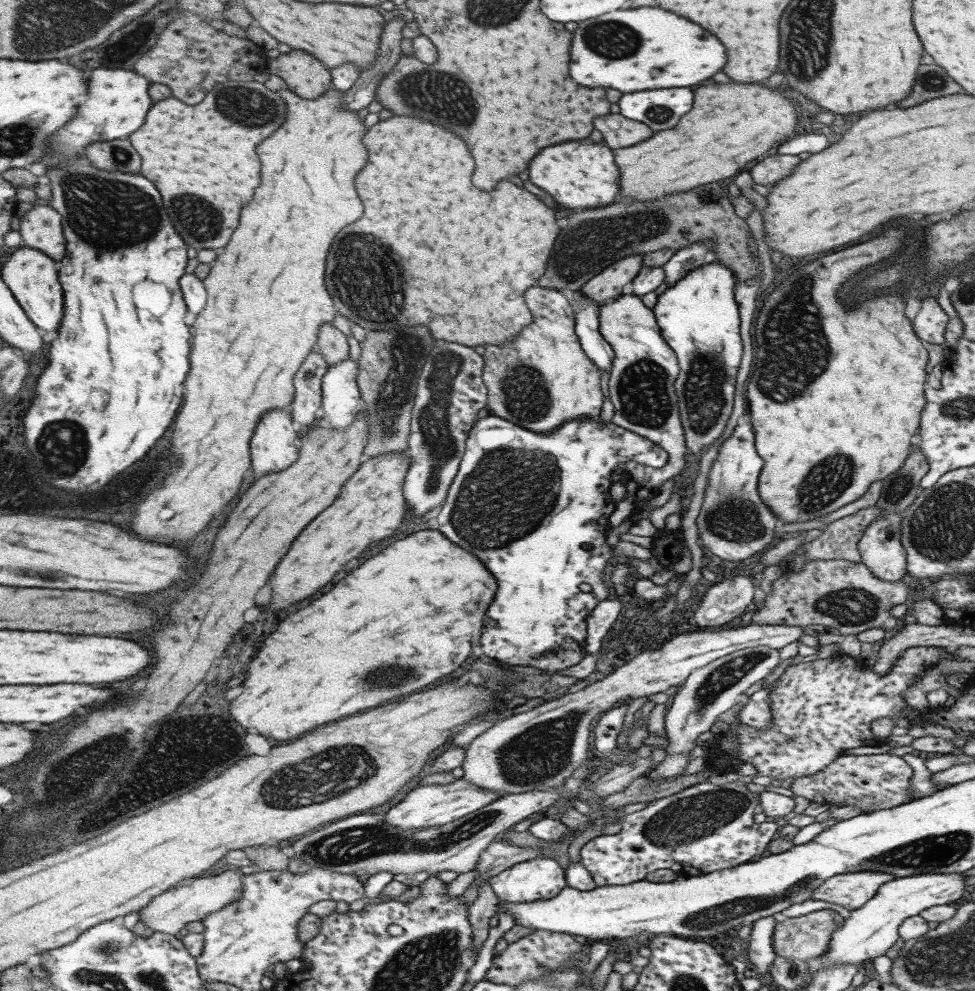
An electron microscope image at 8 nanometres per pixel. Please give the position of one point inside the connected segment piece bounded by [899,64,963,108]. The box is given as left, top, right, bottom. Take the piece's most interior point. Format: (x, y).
(930, 82)

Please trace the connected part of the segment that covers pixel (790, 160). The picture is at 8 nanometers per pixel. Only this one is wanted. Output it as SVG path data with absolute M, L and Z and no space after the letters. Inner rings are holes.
M771 152L757 160L748 169L752 181L770 187L792 173L792 168L800 161L797 155L776 154Z

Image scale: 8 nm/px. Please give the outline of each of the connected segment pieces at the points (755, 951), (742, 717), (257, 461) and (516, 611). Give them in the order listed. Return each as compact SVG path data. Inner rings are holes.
M778 915L764 916L751 923L746 958L753 964L753 972L765 974L770 969L776 954L773 950L772 934Z
M770 684L765 689L759 689L753 692L745 704L737 713L737 718L742 724L745 724L755 730L767 730L771 728L771 713L769 713L768 692L772 689Z
M271 409L259 417L247 446L257 476L283 470L297 458L296 431L289 409Z
M483 412L480 417L473 423L471 430L465 441L464 453L458 464L457 472L450 482L447 489L447 496L443 501L441 510L436 516L437 524L439 524L439 532L451 540L453 544L457 544L459 548L471 552L473 556L477 556L485 568L495 576L497 580L497 592L493 602L489 604L485 618L483 618L483 628L481 628L481 650L483 654L487 654L489 658L497 660L499 664L527 664L533 668L539 668L547 674L553 674L556 670L563 670L577 664L586 654L585 652L585 635L586 635L586 618L588 614L595 608L595 605L605 600L608 590L602 583L602 567L609 558L611 558L611 547L605 543L607 534L608 518L615 508L615 503L609 496L609 486L612 484L611 473L623 466L626 462L632 460L651 468L661 468L667 460L667 453L650 440L634 435L630 430L622 429L613 423L602 423L597 417L579 417L565 422L565 424L547 432L547 434L535 434L531 430L523 430L521 426L515 426L512 422L507 422L504 418L499 418ZM553 512L553 522L551 528L539 528L541 522L545 518L549 518ZM541 652L555 652L555 654L547 654L541 658Z

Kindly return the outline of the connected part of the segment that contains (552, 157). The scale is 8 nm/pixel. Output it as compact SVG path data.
M581 140L547 146L531 158L527 166L527 178L566 208L594 209L595 204L608 205L611 200L617 200L617 166L613 164L610 148L603 142L591 144Z

